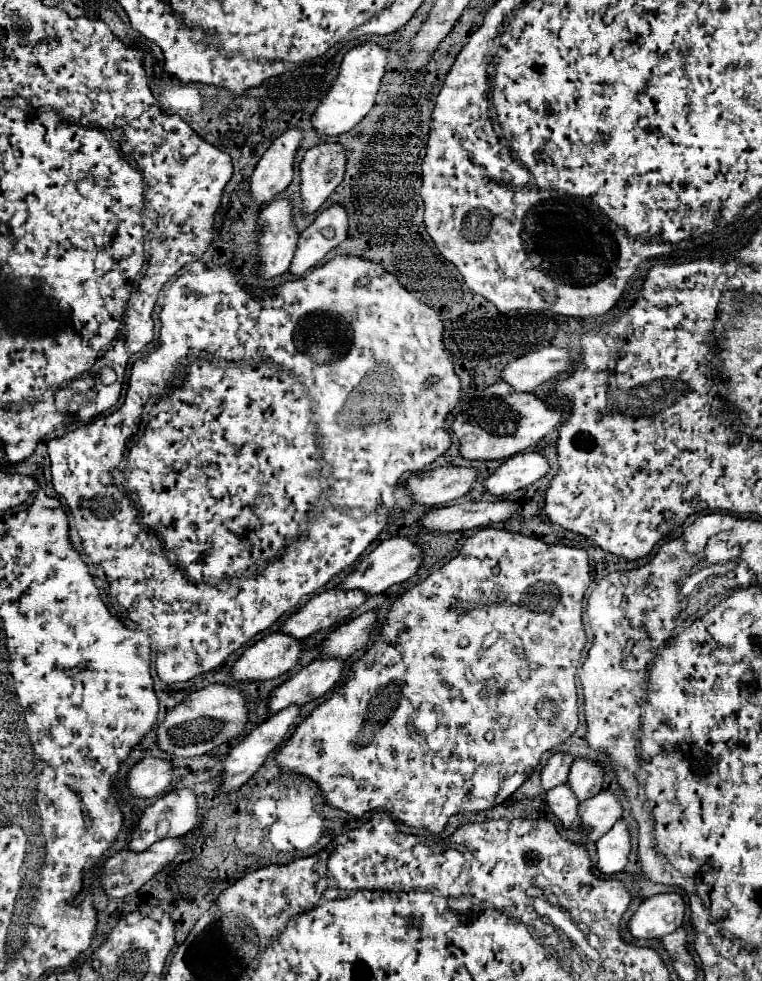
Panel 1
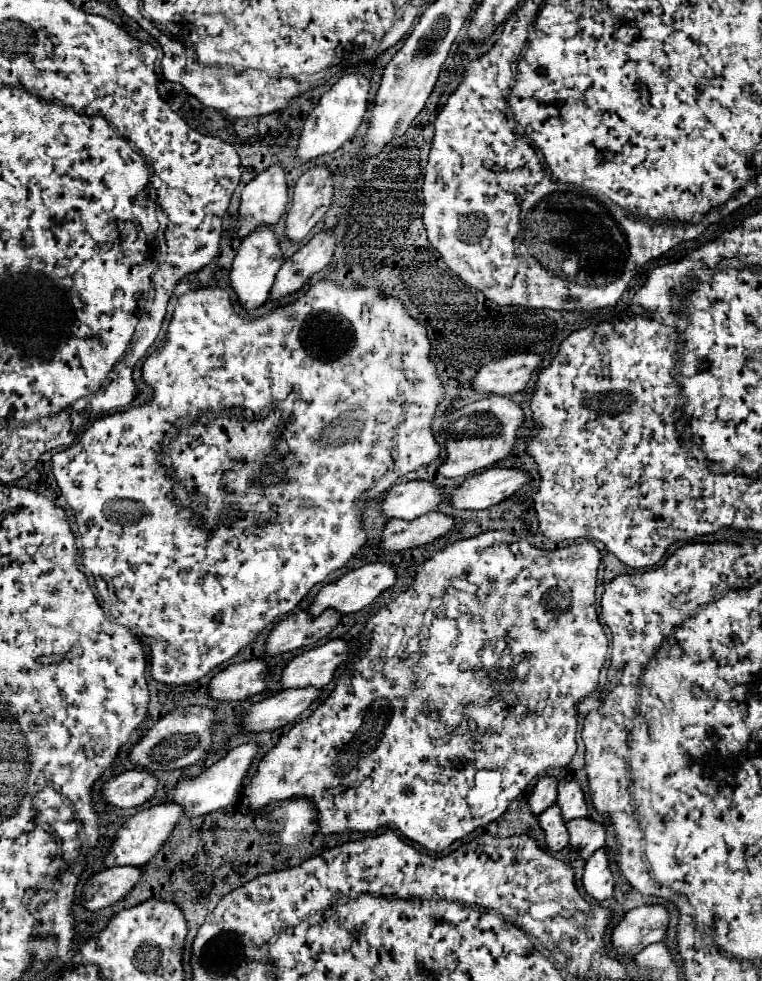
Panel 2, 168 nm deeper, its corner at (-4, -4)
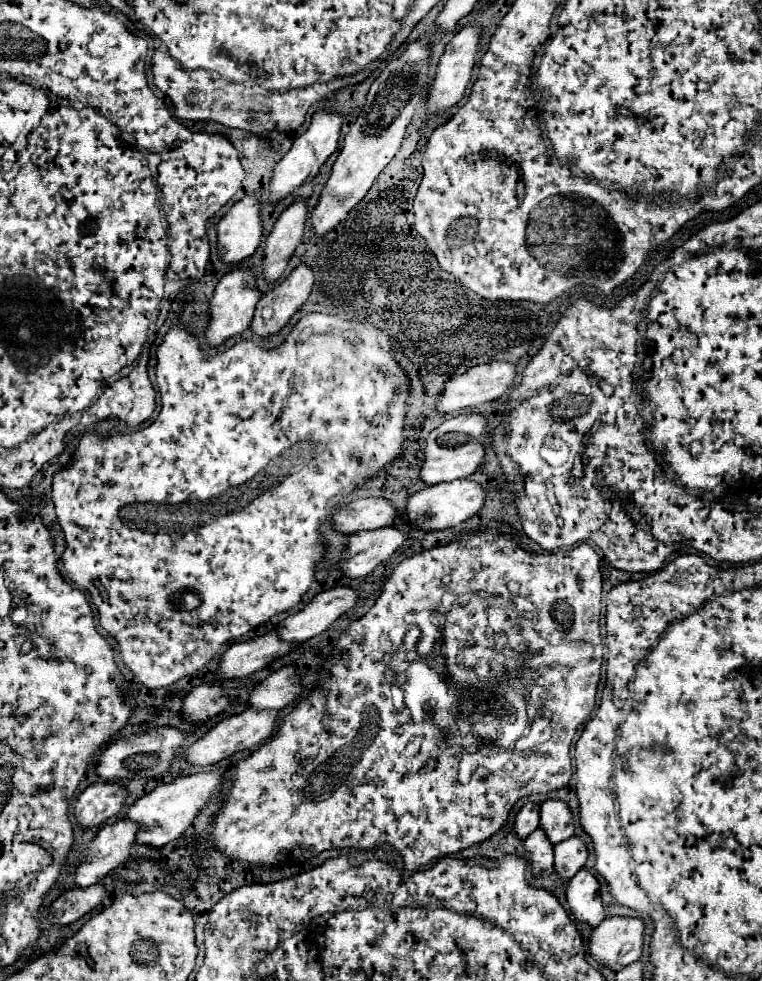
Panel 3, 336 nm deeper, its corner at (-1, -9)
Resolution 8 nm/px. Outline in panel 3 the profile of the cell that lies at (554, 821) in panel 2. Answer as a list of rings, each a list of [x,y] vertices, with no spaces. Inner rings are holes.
[[[535,829],[525,839],[525,849],[529,851],[529,867],[533,875],[545,877],[553,873],[553,845],[541,829]]]

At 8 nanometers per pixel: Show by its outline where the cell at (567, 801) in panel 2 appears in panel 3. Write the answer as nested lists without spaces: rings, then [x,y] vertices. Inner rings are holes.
[[[559,799],[543,801],[539,809],[539,827],[547,833],[547,839],[553,845],[569,839],[575,827],[573,827],[571,809],[567,807],[567,803]]]

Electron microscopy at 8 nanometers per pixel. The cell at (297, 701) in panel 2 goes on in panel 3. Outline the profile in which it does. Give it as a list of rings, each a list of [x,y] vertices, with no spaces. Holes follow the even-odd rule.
[[[245,709],[239,715],[233,715],[233,717],[227,717],[227,719],[219,721],[211,731],[207,731],[201,739],[197,739],[193,745],[189,745],[187,751],[185,751],[185,759],[191,765],[213,765],[213,763],[219,763],[221,759],[231,757],[233,753],[251,749],[251,747],[259,745],[261,741],[265,741],[273,733],[275,719],[277,719],[277,711]]]

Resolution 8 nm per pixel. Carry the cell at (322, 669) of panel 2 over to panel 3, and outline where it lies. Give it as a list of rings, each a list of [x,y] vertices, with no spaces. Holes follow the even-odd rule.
[[[281,667],[273,671],[267,679],[253,687],[249,697],[249,707],[255,711],[263,709],[283,709],[301,695],[303,687],[297,683],[297,671],[293,667]]]

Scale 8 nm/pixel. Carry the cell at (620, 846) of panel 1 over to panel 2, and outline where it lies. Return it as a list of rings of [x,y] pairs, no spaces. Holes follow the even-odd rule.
[[[600,848],[598,852],[594,852],[588,858],[586,870],[584,870],[584,876],[582,876],[582,884],[584,884],[584,890],[594,900],[606,900],[606,898],[612,896],[614,874],[610,870],[610,858],[608,858],[606,848]]]

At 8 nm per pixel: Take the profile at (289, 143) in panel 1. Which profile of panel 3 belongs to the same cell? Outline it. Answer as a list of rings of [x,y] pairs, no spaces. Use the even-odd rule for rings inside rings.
[[[255,195],[237,201],[217,225],[217,253],[225,265],[251,257],[263,237],[261,209]]]

